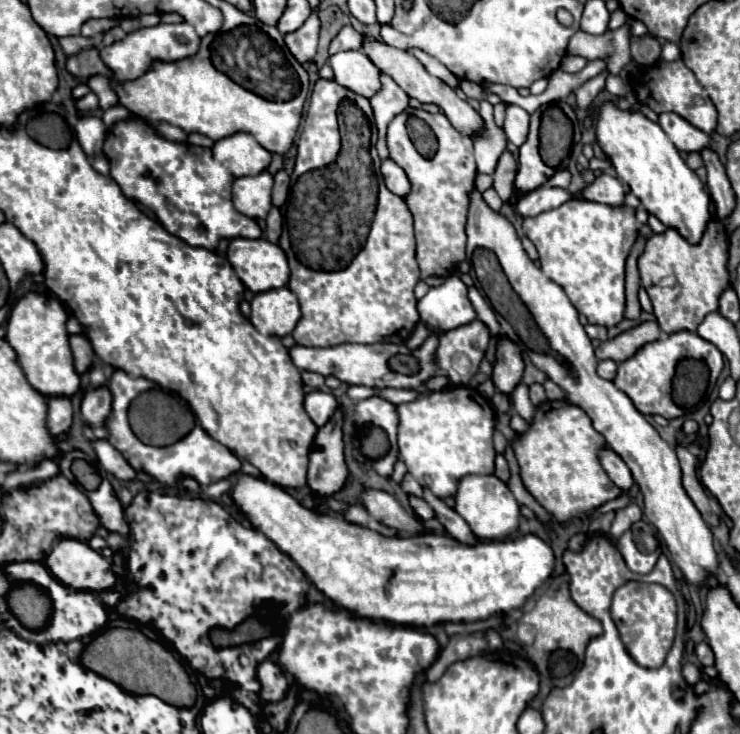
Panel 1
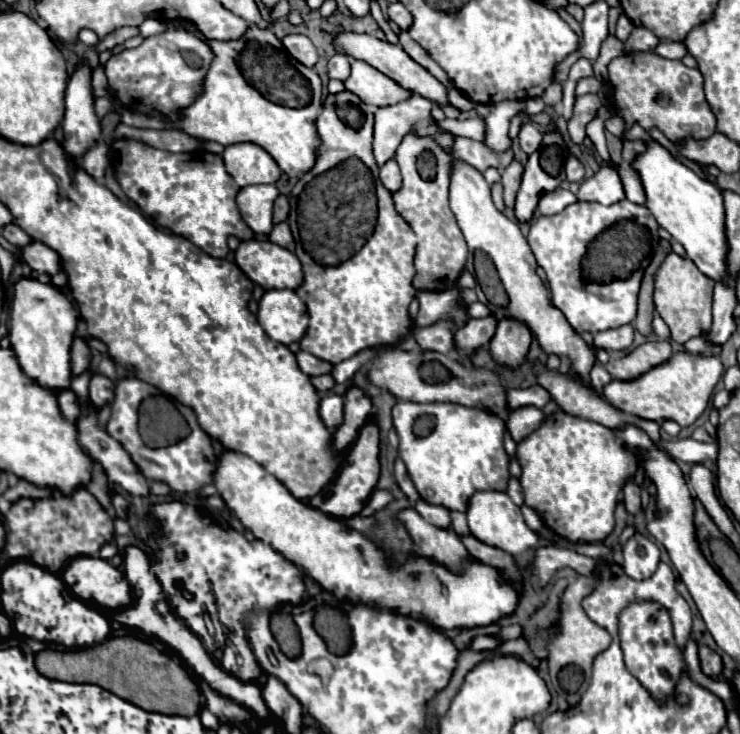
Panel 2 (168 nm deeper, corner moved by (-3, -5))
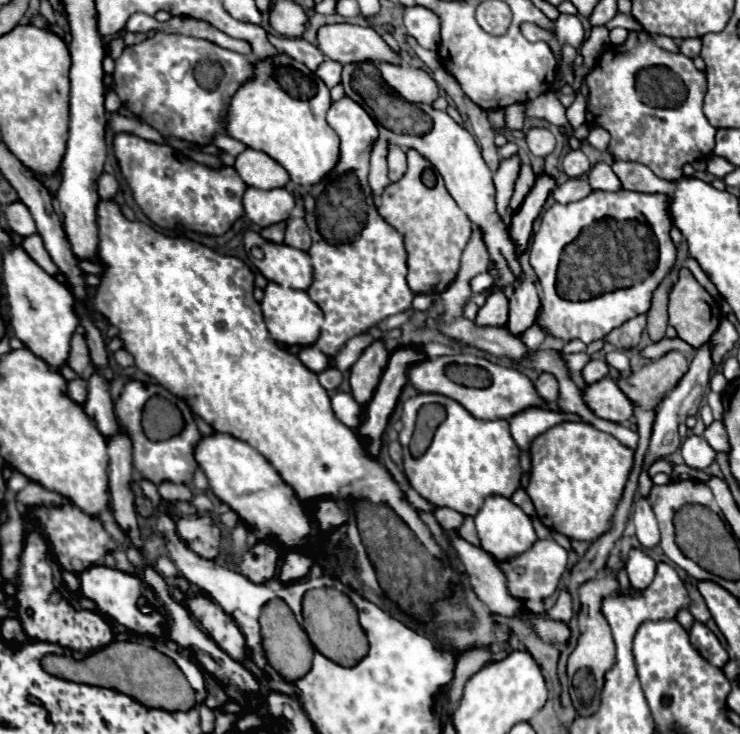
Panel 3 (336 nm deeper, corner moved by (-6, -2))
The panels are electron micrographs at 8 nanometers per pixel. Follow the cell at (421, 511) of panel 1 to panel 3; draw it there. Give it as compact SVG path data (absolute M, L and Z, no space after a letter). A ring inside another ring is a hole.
M438 507L434 517L438 519L438 523L448 531L448 533L456 533L460 529L460 525L464 523L464 515L454 511L454 509L448 509L448 507Z

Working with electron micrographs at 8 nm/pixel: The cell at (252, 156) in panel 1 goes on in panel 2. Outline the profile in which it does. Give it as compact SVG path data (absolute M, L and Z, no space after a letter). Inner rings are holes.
M231 144L221 158L225 170L241 188L249 184L275 184L281 176L277 162L257 144Z

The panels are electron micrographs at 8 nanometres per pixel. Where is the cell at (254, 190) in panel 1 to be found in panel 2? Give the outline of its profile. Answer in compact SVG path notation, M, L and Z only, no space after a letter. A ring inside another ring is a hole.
M275 184L245 186L237 194L237 206L247 226L257 234L269 234L273 228L273 202L279 196Z

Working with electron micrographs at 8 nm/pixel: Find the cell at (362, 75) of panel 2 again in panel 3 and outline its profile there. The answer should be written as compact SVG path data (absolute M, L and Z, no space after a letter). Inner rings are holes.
M380 63L380 71L384 81L406 101L410 103L434 103L440 97L438 85L430 73L408 67L408 65L394 65L394 63Z

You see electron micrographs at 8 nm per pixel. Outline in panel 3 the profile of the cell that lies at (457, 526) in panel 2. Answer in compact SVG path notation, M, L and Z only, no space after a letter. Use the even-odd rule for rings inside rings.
M466 517L464 525L458 529L458 535L460 535L462 539L466 539L468 543L472 543L472 545L478 545L478 543L480 543L480 541L478 541L478 535L476 535L476 529L474 529L474 521L472 521L470 517Z

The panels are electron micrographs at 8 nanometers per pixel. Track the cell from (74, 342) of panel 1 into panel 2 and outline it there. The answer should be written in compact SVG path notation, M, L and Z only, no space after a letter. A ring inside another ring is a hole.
M75 336L73 338L73 346L71 346L71 370L75 376L83 374L87 368L89 368L89 362L91 362L91 352L89 352L89 346L83 338Z

